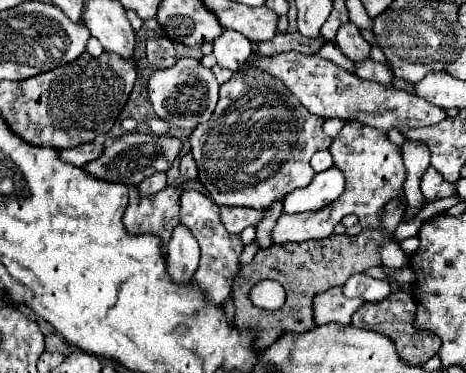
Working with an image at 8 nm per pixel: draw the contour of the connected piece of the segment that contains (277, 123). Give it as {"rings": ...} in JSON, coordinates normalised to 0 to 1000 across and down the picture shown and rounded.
{"rings":[[[539,180],[530,190],[504,190],[500,206],[474,228],[470,276],[453,319],[418,340],[406,367],[410,410],[427,453],[427,485],[440,496],[466,550],[573,560],[590,534],[607,534],[629,507],[663,496],[667,475],[676,469],[676,458],[663,448],[663,426],[676,405],[710,389],[710,367],[702,367],[689,346],[693,324],[697,319],[659,303],[650,282],[624,287],[620,249],[603,239],[599,217],[573,206],[573,196],[556,196],[556,185]]]}

